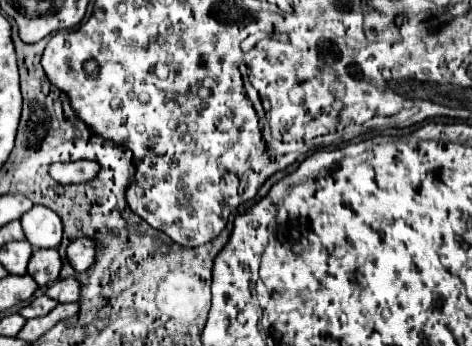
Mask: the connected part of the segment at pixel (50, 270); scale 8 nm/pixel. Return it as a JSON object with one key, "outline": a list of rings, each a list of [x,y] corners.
{"outline":[[[33,250],[27,272],[39,286],[49,286],[57,280],[61,270],[61,258],[57,250]]]}

